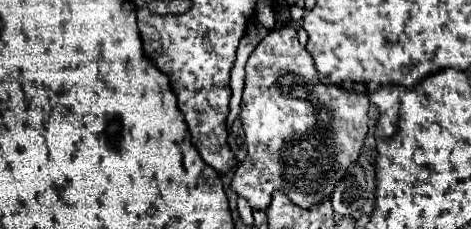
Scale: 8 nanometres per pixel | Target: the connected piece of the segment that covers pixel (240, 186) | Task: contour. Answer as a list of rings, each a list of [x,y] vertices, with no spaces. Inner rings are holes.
[[[275,27],[269,35],[255,47],[245,65],[245,87],[239,119],[245,131],[247,157],[239,163],[233,189],[243,195],[251,207],[265,211],[267,201],[275,189],[283,189],[295,203],[307,207],[323,197],[331,195],[335,181],[343,177],[347,165],[357,161],[363,139],[367,135],[367,109],[369,97],[355,91],[343,89],[339,85],[325,85],[319,81],[315,61],[309,51],[299,43],[297,31],[293,27]],[[307,139],[307,149],[293,149],[297,143]]]

